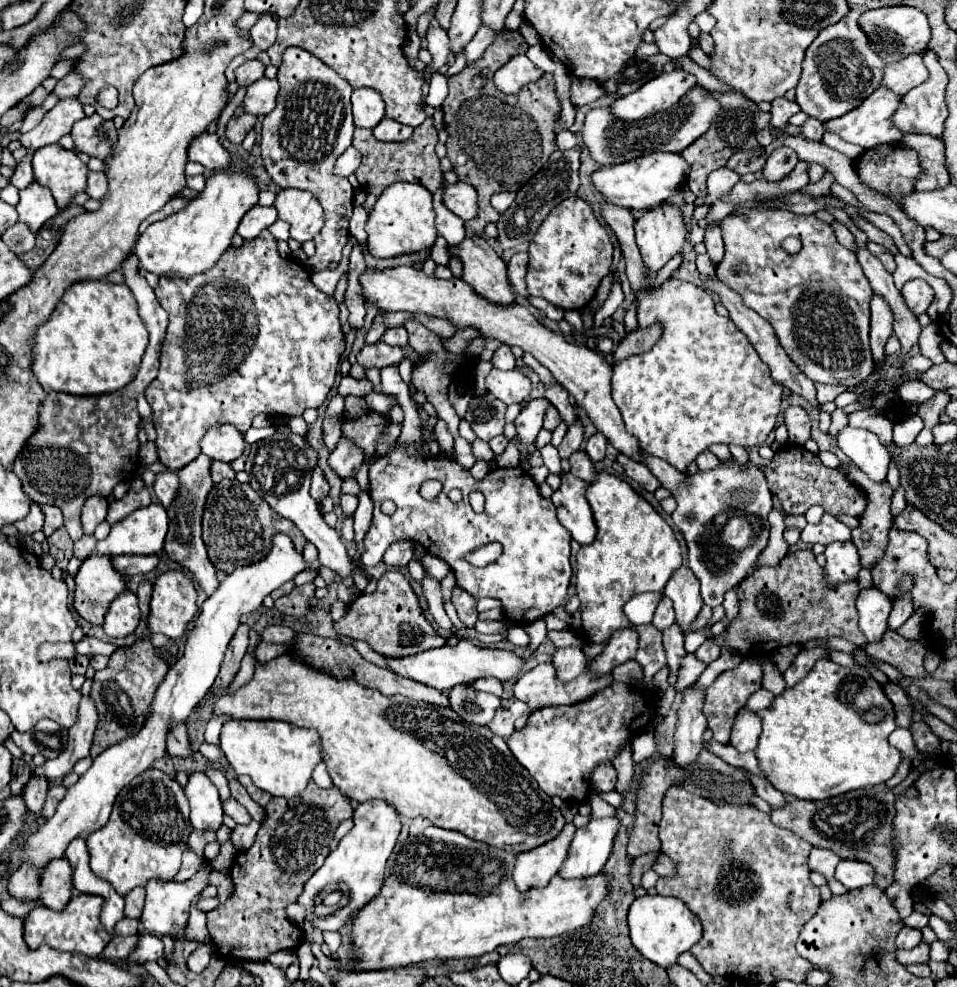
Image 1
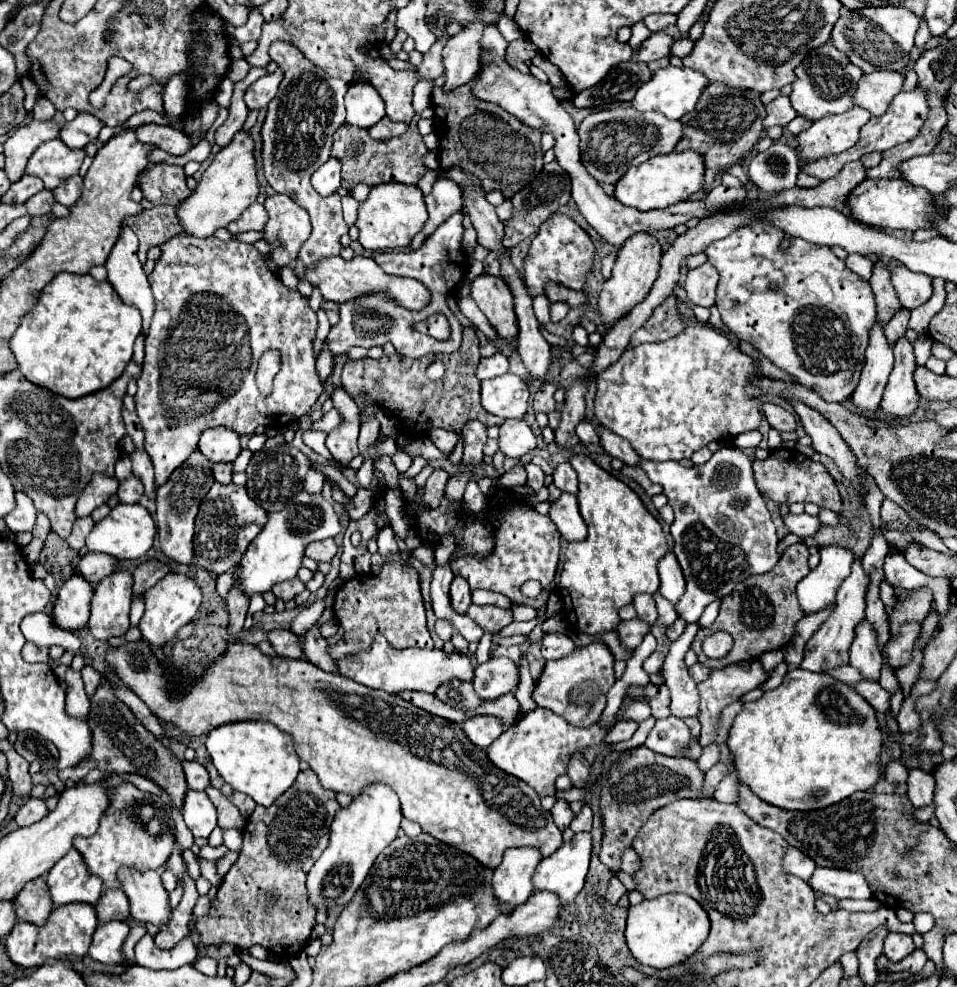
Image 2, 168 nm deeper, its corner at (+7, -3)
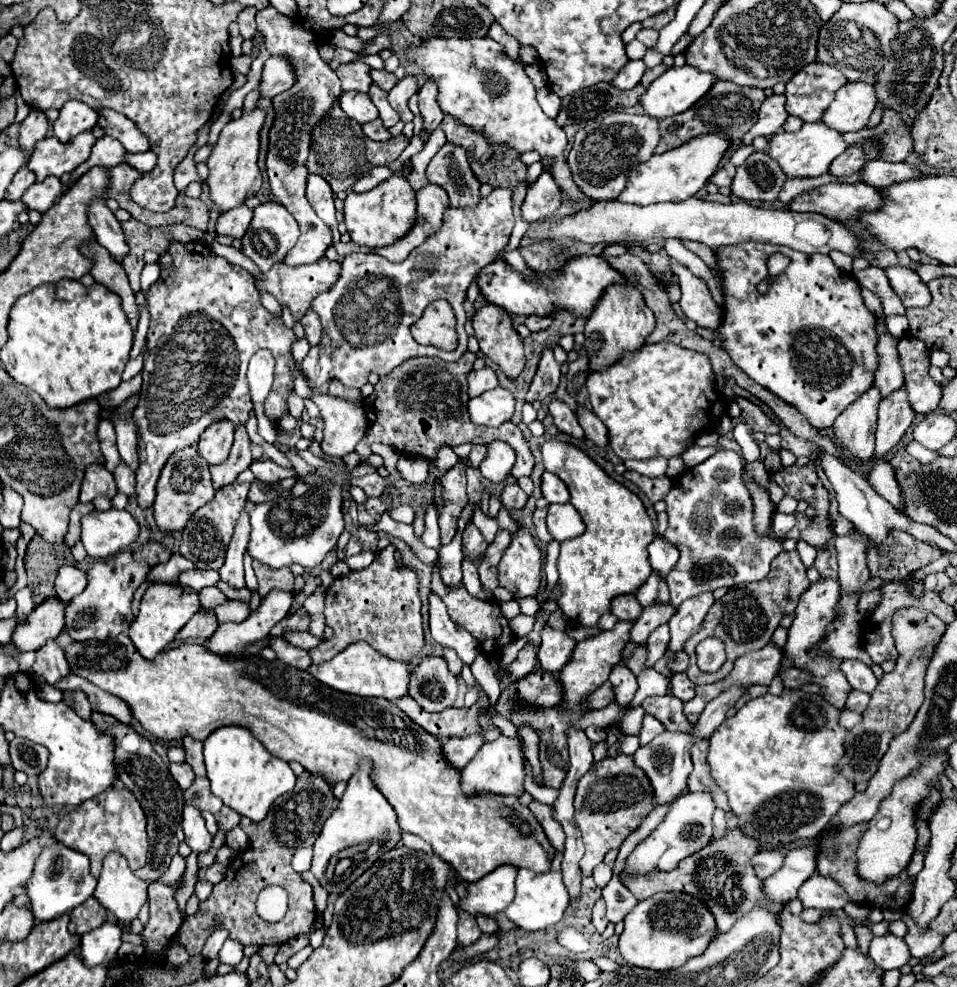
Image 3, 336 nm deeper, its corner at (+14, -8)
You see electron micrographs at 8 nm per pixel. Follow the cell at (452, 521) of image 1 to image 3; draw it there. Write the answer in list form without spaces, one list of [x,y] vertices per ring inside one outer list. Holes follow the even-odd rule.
[[[520,527],[514,533],[510,547],[498,565],[500,585],[516,597],[536,595],[542,575],[542,553],[536,547],[528,527]]]

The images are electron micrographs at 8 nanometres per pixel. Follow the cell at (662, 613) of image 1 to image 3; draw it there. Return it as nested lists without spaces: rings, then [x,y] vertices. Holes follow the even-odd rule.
[[[622,595],[622,597],[616,597],[612,601],[612,607],[610,607],[610,613],[616,615],[618,619],[626,619],[626,621],[636,621],[642,613],[642,605],[638,603],[636,595]]]

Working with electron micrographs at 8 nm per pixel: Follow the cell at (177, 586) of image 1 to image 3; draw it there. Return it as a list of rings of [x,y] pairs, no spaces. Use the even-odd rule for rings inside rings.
[[[154,583],[146,589],[140,611],[130,625],[128,637],[132,639],[134,647],[138,653],[142,653],[144,659],[154,659],[160,651],[168,649],[168,645],[174,641],[176,633],[192,619],[192,615],[200,611],[200,599],[198,593],[190,587],[180,587],[180,585],[170,585],[170,583]]]

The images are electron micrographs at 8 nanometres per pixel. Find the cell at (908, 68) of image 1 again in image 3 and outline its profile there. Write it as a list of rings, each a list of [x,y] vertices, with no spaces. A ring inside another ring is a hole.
[[[846,83],[828,105],[822,121],[840,133],[860,131],[876,107],[876,91],[868,83]]]

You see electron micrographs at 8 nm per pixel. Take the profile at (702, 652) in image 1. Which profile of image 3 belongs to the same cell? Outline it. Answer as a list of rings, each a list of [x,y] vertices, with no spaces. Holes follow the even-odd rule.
[[[676,673],[672,677],[672,695],[678,697],[680,701],[690,701],[694,697],[694,683],[688,679],[686,673]]]

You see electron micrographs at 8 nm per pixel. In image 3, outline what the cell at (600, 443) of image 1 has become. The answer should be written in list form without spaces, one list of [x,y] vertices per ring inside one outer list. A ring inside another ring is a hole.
[[[552,399],[550,405],[548,405],[548,413],[554,417],[554,423],[556,427],[566,433],[566,435],[572,435],[576,439],[582,439],[584,437],[584,431],[580,427],[580,423],[576,421],[576,413],[560,399]]]

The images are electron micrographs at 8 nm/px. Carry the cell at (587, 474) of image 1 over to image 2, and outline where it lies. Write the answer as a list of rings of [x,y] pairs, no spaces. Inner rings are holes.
[[[569,462],[559,464],[553,472],[553,484],[561,490],[561,492],[571,492],[577,494],[577,474],[573,470],[573,466]]]

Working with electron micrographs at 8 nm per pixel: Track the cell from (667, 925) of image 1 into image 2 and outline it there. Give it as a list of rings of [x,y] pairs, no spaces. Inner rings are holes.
[[[663,894],[653,900],[643,900],[637,906],[629,906],[625,938],[631,954],[639,964],[663,970],[685,962],[707,938],[709,920],[699,902],[683,894]]]

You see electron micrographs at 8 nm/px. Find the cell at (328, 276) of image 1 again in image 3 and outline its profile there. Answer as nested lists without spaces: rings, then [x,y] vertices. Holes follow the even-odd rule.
[[[308,175],[308,187],[306,187],[306,197],[310,205],[314,207],[316,215],[330,227],[333,233],[333,243],[341,240],[341,234],[338,231],[338,221],[336,219],[336,209],[334,209],[334,193],[326,185],[326,181],[320,175]]]

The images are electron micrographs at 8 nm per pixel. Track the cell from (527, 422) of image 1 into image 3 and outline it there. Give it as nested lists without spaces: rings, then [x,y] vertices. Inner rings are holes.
[[[494,441],[488,445],[488,455],[480,463],[478,469],[484,479],[488,479],[492,483],[502,483],[510,475],[512,467],[514,467],[514,459],[516,459],[516,453],[508,443]]]

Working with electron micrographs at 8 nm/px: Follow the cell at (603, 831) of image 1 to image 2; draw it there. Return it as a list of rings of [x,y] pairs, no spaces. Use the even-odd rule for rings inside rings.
[[[579,832],[571,842],[565,842],[555,854],[543,858],[539,870],[535,870],[535,890],[549,890],[561,896],[563,904],[575,900],[583,890],[583,882],[589,870],[593,850],[591,832]]]

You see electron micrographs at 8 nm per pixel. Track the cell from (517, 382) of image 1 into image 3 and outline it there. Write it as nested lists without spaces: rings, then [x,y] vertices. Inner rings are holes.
[[[496,387],[476,399],[470,399],[468,403],[468,415],[470,421],[476,425],[490,425],[500,427],[504,421],[508,421],[514,413],[514,397],[510,391]]]

